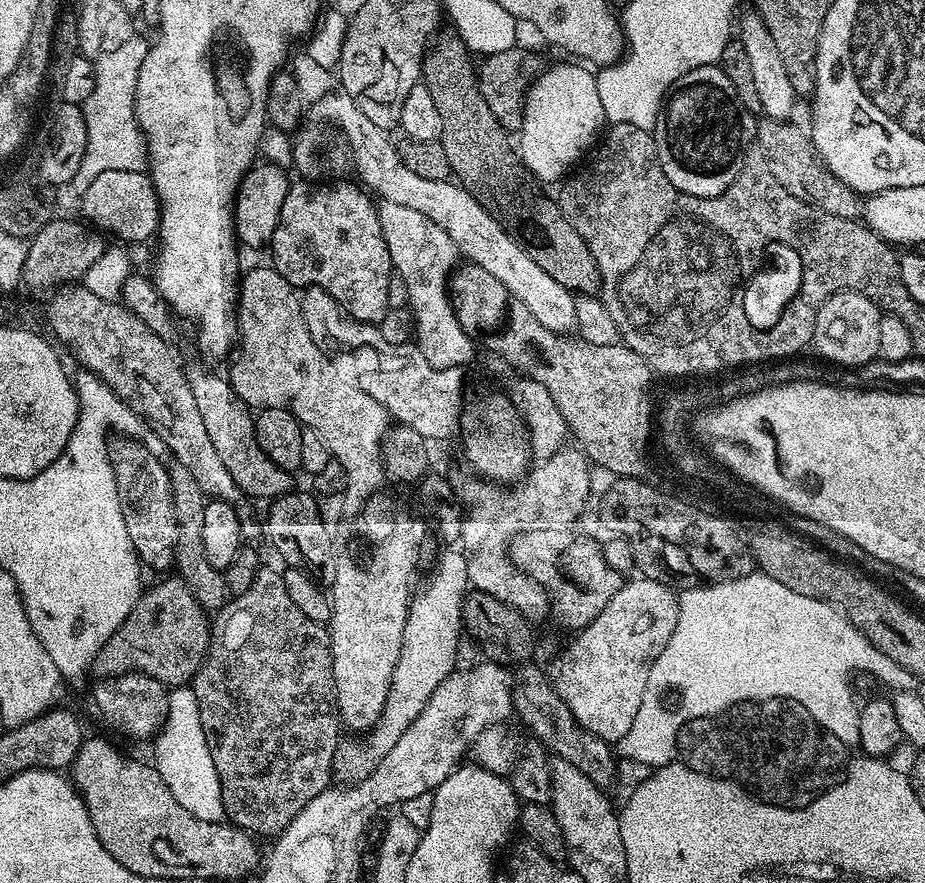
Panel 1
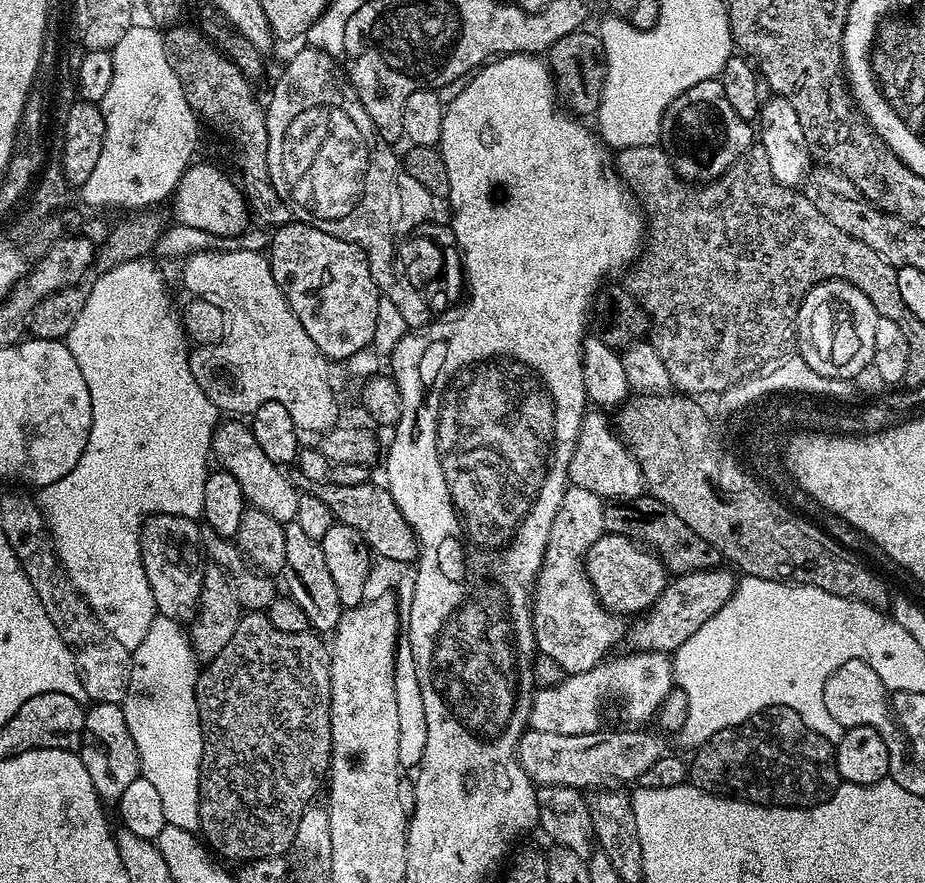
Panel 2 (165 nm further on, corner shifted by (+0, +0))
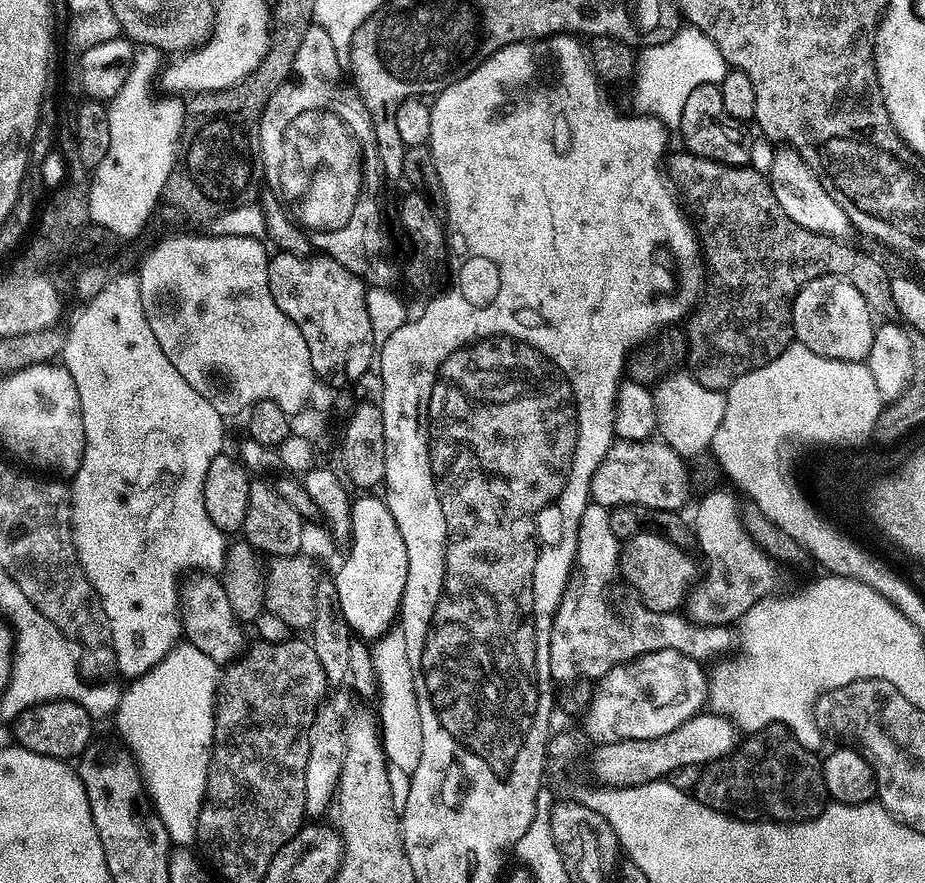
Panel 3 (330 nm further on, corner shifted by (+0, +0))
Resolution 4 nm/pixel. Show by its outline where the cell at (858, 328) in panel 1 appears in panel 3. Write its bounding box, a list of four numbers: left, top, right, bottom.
[792,276,876,362]

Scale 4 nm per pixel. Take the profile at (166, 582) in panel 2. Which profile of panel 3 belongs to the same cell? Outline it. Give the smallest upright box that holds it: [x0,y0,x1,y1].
[181,574,248,666]

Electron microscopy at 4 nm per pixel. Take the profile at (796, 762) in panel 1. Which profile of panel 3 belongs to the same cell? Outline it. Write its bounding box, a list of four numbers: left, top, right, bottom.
[694,724,829,824]

